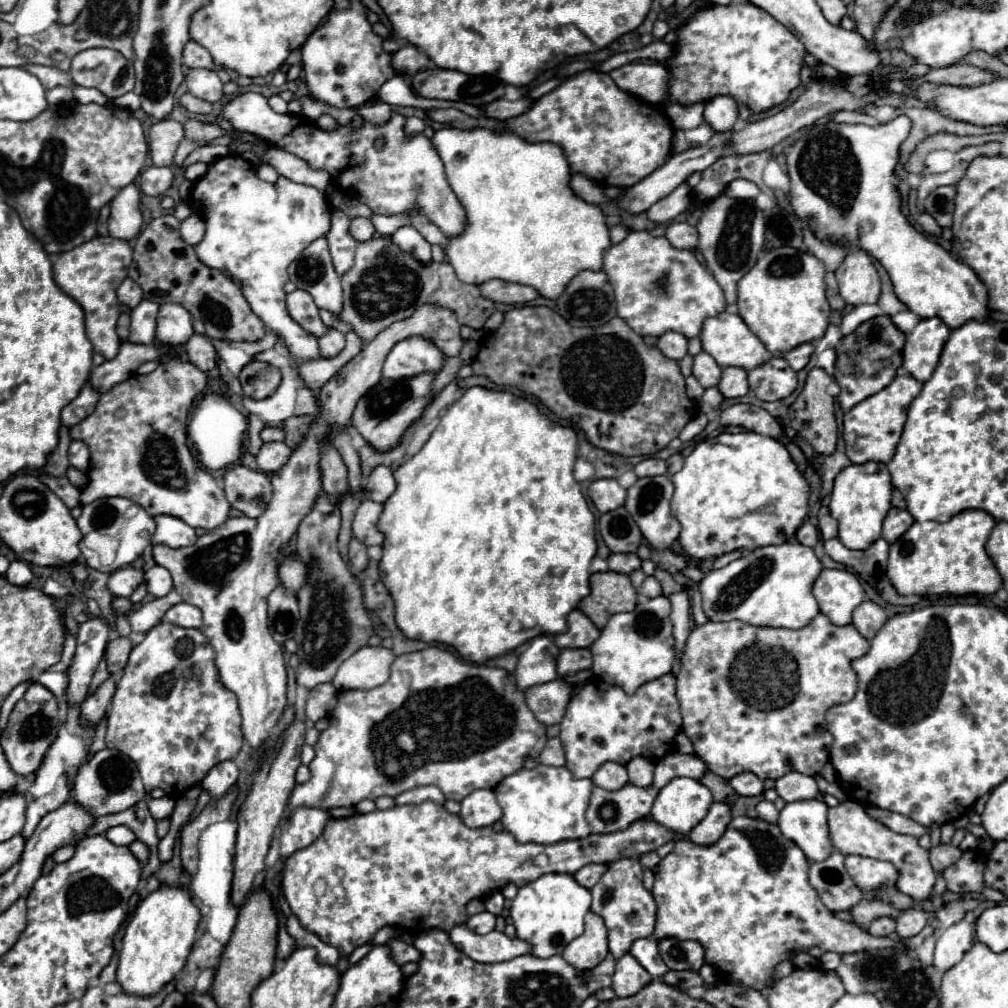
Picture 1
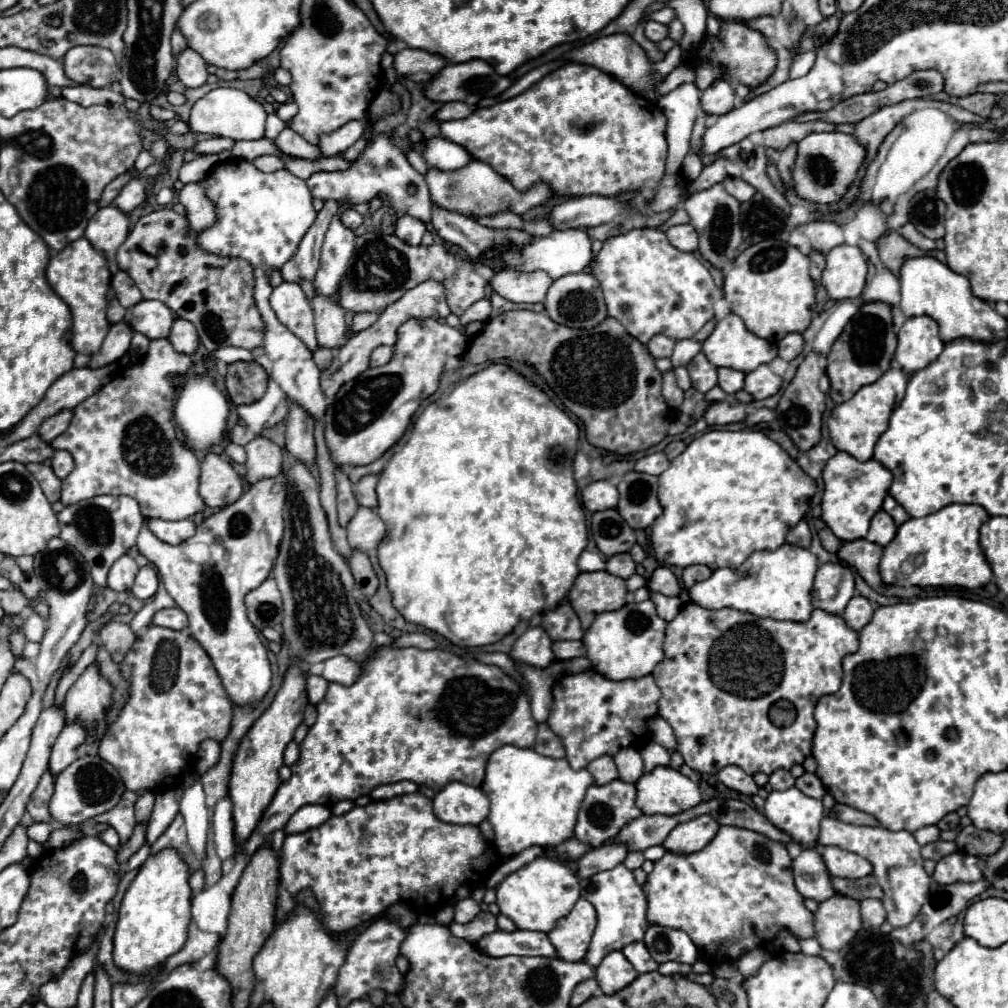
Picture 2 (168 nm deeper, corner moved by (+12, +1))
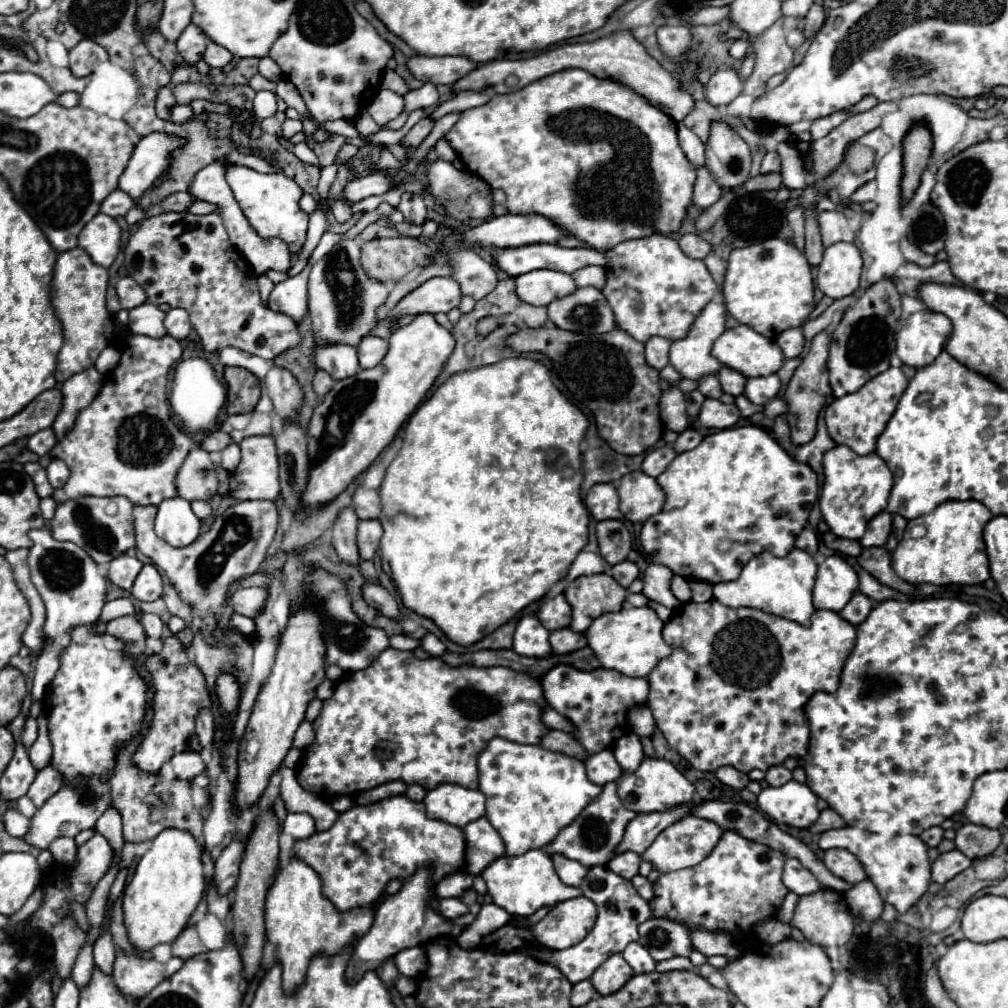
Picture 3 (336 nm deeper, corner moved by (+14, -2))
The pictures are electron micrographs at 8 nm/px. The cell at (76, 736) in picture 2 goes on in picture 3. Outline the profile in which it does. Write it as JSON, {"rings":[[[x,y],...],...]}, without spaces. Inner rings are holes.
{"rings":[[[49,763],[41,771],[37,771],[37,777],[31,783],[27,795],[33,799],[37,807],[41,807],[53,793],[57,793],[57,789],[61,789],[61,785],[63,785],[63,775]]]}

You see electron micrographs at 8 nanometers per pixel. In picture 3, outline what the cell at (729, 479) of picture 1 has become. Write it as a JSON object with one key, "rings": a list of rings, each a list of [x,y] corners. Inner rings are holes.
{"rings":[[[755,425],[731,427],[707,435],[695,449],[679,453],[669,469],[657,477],[657,483],[667,499],[663,509],[643,523],[641,547],[645,555],[651,563],[665,565],[675,575],[701,579],[711,585],[737,579],[745,563],[761,551],[777,557],[789,553],[797,533],[807,525],[819,489],[815,471],[809,465],[793,461],[765,429]],[[723,541],[729,541],[731,547],[721,549]]]}

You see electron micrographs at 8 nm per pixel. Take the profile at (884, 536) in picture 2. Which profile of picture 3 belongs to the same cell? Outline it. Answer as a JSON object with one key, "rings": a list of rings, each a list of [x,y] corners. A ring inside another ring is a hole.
{"rings":[[[881,511],[867,525],[867,533],[861,537],[863,547],[883,547],[891,533],[891,513]]]}

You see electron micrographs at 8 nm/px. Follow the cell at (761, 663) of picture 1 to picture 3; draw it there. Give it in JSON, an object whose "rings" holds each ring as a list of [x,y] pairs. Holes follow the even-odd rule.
{"rings":[[[711,599],[705,603],[685,603],[681,605],[671,619],[665,623],[663,627],[663,637],[665,641],[671,645],[671,655],[663,661],[659,661],[655,665],[655,669],[649,673],[649,685],[651,685],[651,693],[649,693],[649,701],[647,707],[653,711],[655,723],[659,727],[659,731],[665,735],[667,743],[671,749],[675,749],[683,759],[687,759],[691,763],[691,767],[699,769],[699,771],[717,771],[723,765],[731,765],[743,773],[749,773],[753,769],[761,769],[767,771],[773,765],[781,765],[787,757],[805,757],[807,747],[809,747],[809,721],[805,715],[805,703],[813,697],[813,693],[817,691],[825,691],[825,693],[835,693],[839,687],[839,675],[843,669],[843,663],[847,659],[847,655],[851,653],[851,649],[855,647],[855,627],[849,625],[839,613],[833,611],[815,611],[813,613],[813,621],[809,627],[803,627],[795,621],[777,617],[777,615],[769,615],[769,613],[761,613],[757,609],[749,609],[749,607],[725,607],[719,601]]]}

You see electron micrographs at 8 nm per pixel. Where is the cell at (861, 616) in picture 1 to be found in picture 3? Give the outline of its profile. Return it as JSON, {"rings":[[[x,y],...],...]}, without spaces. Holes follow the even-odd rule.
{"rings":[[[855,593],[849,601],[849,605],[845,605],[845,609],[839,613],[845,621],[849,621],[851,625],[859,625],[861,621],[865,621],[865,617],[871,613],[873,609],[873,601],[869,597],[865,597],[863,593]]]}

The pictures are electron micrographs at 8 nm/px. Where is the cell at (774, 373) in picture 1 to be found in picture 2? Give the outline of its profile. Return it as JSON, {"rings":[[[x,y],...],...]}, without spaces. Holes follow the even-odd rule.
{"rings":[[[767,364],[759,366],[757,370],[745,376],[745,392],[753,396],[753,400],[765,400],[777,394],[781,388],[781,376],[777,376]]]}

